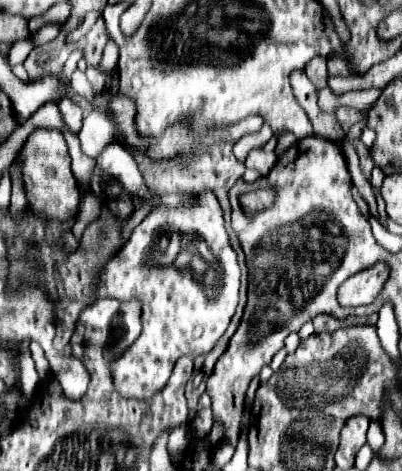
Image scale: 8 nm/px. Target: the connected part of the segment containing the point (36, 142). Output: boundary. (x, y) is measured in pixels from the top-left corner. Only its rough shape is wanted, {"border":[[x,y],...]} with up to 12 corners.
{"border":[[34,129],[18,153],[32,211],[76,217],[66,141]]}

